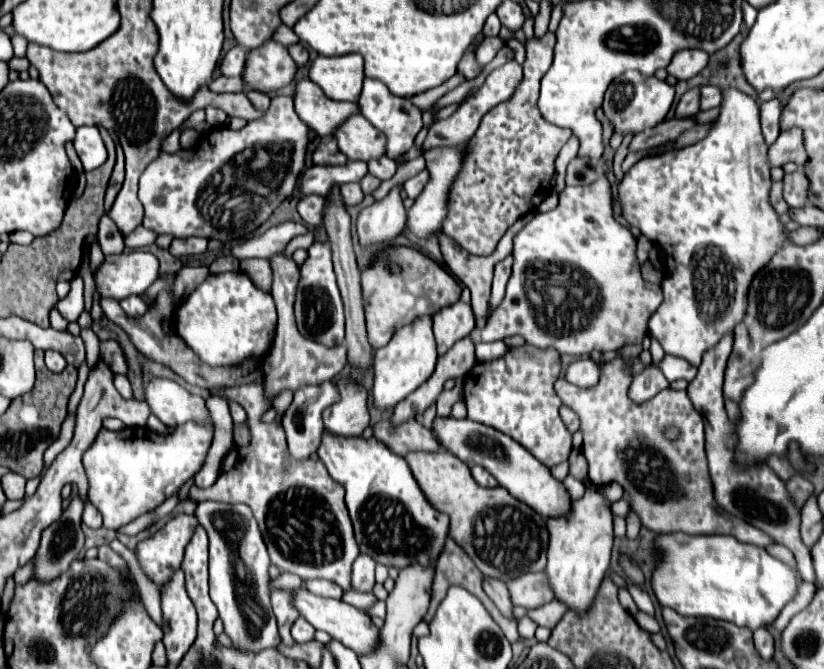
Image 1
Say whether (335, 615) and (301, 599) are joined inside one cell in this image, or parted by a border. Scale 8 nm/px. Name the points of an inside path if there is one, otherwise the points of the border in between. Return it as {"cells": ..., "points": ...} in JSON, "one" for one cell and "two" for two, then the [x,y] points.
{"cells":"one","points":[[313,611]]}

